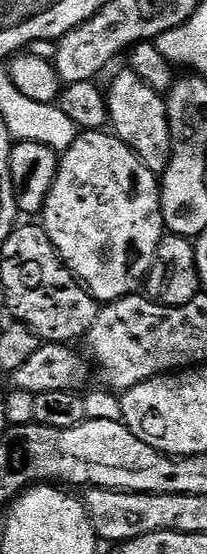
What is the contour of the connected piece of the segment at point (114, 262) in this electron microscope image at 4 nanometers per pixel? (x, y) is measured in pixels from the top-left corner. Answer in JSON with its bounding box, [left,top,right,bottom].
[43,131,166,303]

